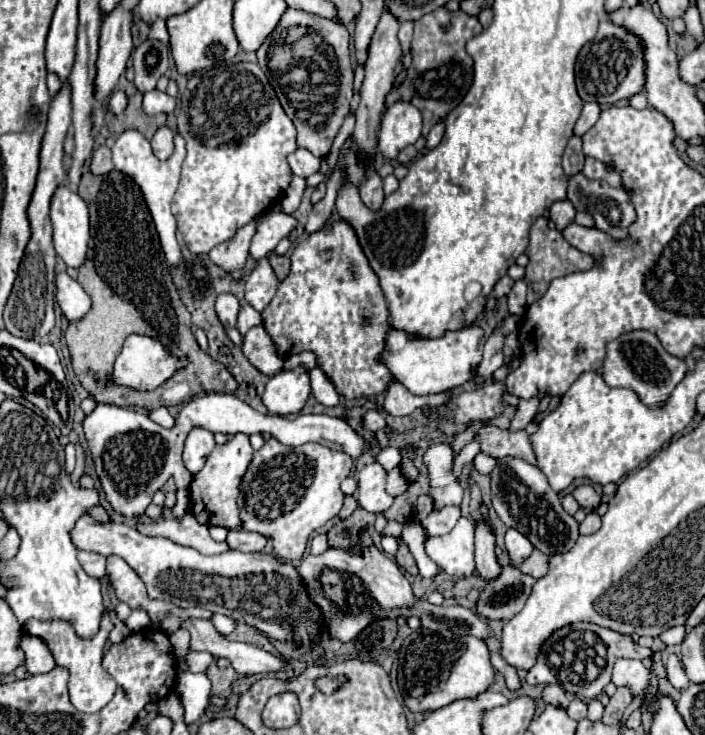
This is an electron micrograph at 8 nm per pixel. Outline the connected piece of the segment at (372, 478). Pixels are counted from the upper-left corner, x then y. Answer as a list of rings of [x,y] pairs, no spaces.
[[[379,463],[365,465],[357,477],[357,501],[365,511],[381,513],[393,505],[393,497],[385,489],[387,471]]]

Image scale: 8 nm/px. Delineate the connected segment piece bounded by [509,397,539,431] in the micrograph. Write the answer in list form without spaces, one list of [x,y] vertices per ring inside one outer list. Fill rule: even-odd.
[[[537,397],[531,399],[531,401],[519,401],[517,413],[515,413],[509,429],[511,429],[511,431],[521,431],[521,429],[525,429],[525,427],[533,421],[533,417],[535,417],[535,413],[537,413],[537,405],[539,405]]]

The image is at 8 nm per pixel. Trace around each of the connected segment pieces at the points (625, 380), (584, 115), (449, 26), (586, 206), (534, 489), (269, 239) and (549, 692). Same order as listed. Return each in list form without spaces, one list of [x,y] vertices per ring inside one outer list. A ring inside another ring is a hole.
[[[631,331],[629,335],[621,335],[613,343],[609,343],[609,347],[607,347],[607,359],[605,359],[605,365],[603,365],[603,379],[605,379],[605,383],[611,385],[611,387],[629,387],[629,389],[633,389],[639,395],[639,399],[645,405],[649,405],[649,407],[661,407],[661,405],[665,405],[667,399],[669,399],[669,395],[673,393],[673,389],[681,383],[681,379],[685,375],[687,375],[685,361],[679,359],[679,357],[669,355],[661,347],[659,339],[653,333],[649,333],[649,331]]]
[[[585,103],[583,111],[581,111],[581,117],[577,119],[577,125],[575,125],[575,135],[587,133],[597,123],[599,113],[601,113],[599,103]]]
[[[439,7],[415,21],[415,35],[411,43],[413,63],[407,69],[403,83],[387,93],[385,107],[395,101],[407,101],[415,105],[423,113],[423,135],[427,137],[429,129],[465,97],[473,79],[473,59],[467,55],[465,43],[481,31],[483,27],[477,17],[465,15],[463,11],[451,13],[445,7]]]
[[[575,173],[575,175],[569,177],[567,199],[575,205],[577,211],[589,213],[595,219],[595,227],[613,235],[615,239],[625,237],[625,231],[627,231],[629,223],[633,223],[633,219],[635,219],[635,211],[633,211],[633,205],[629,201],[629,195],[627,195],[625,189],[613,189],[605,181],[587,179],[583,173]]]
[[[517,457],[499,459],[497,467],[491,471],[491,497],[499,519],[507,527],[521,531],[541,553],[551,557],[555,553],[565,553],[575,545],[579,523],[563,509],[559,495],[551,489],[539,467]]]
[[[273,211],[269,215],[263,215],[259,227],[257,227],[257,233],[251,241],[251,249],[249,253],[255,257],[255,259],[261,259],[265,257],[267,253],[271,253],[277,243],[287,237],[295,227],[297,227],[297,219],[293,215],[287,215],[283,211]]]
[[[547,685],[545,687],[545,693],[543,693],[543,699],[555,707],[567,707],[569,705],[569,699],[565,695],[565,691],[559,687],[559,685]]]

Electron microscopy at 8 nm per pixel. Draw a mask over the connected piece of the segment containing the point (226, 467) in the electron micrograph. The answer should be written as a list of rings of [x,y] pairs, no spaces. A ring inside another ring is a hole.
[[[243,433],[233,435],[225,445],[215,445],[213,453],[209,455],[205,467],[193,475],[193,481],[189,485],[189,497],[191,497],[191,513],[193,517],[203,525],[221,525],[227,529],[239,529],[241,517],[239,517],[239,485],[241,479],[253,459],[253,447],[249,443],[249,437]],[[195,501],[203,501],[203,509],[195,509]]]

